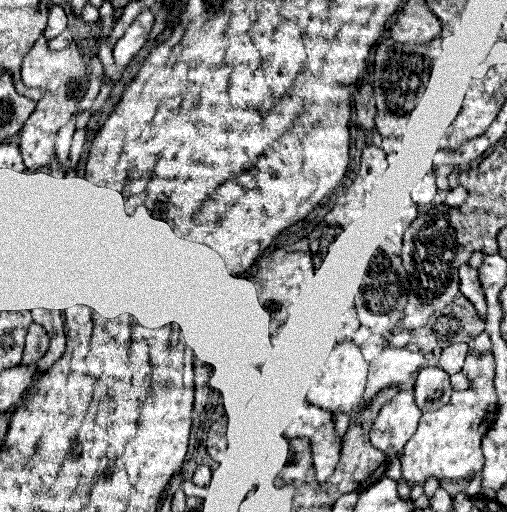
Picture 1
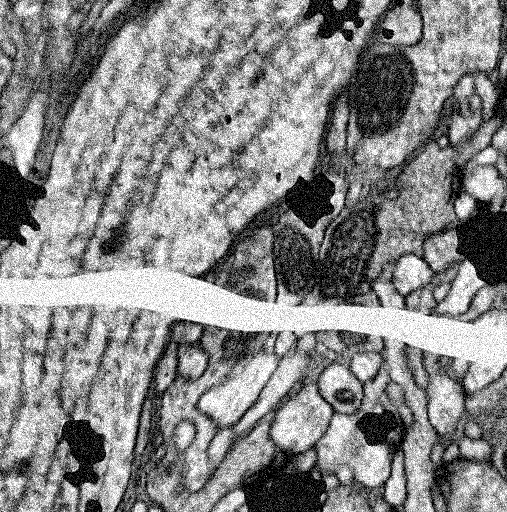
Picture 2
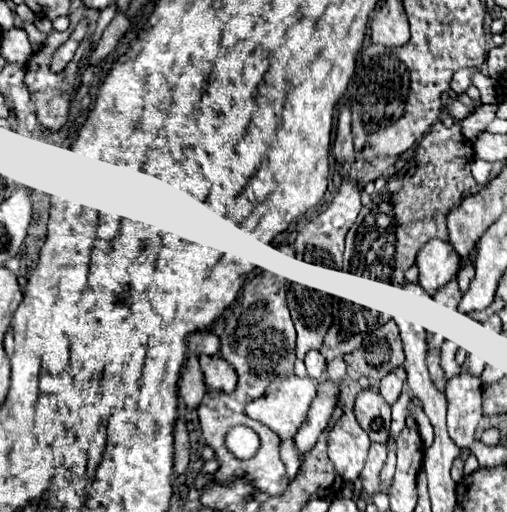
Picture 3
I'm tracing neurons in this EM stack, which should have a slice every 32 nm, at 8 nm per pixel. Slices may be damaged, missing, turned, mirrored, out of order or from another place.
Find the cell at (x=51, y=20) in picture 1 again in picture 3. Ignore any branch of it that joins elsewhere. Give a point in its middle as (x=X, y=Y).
(x=16, y=45)

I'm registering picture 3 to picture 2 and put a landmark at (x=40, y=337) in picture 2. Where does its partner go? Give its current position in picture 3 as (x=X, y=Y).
(x=55, y=376)

